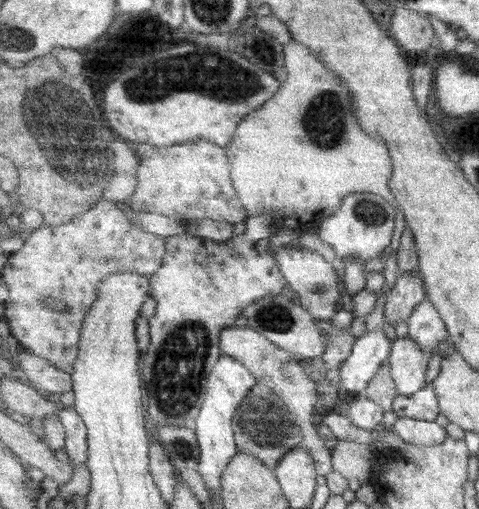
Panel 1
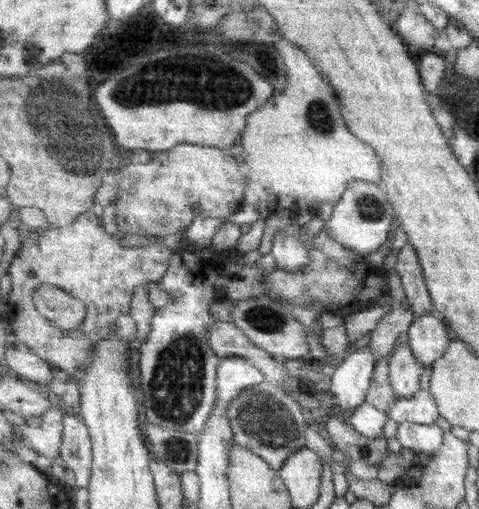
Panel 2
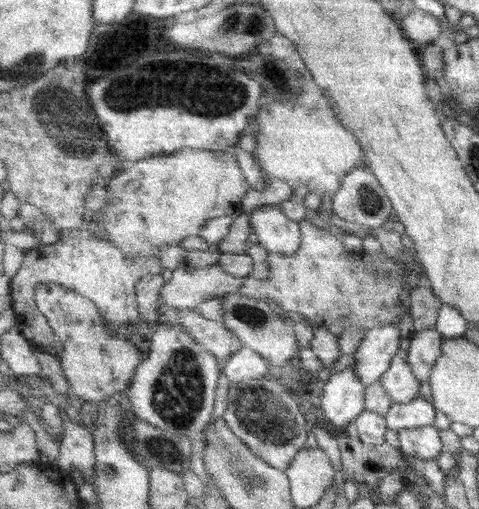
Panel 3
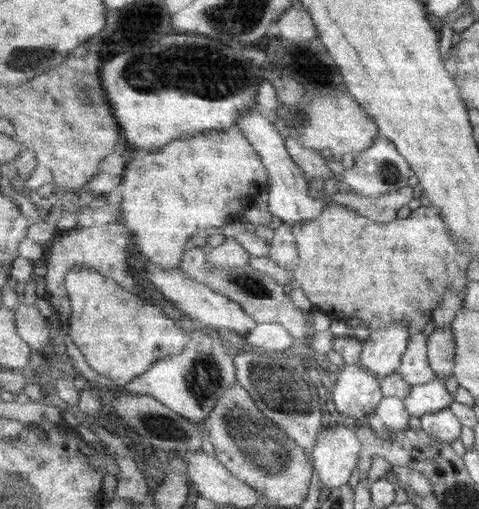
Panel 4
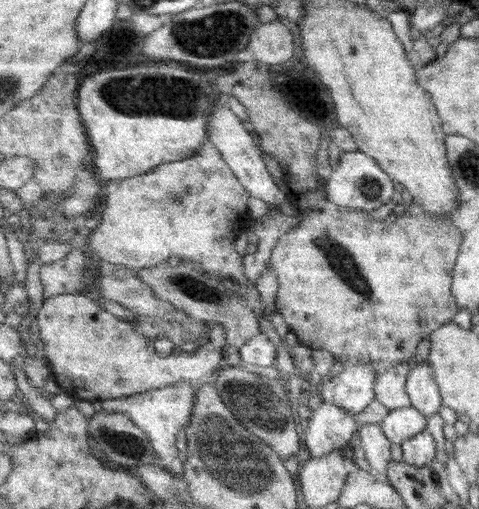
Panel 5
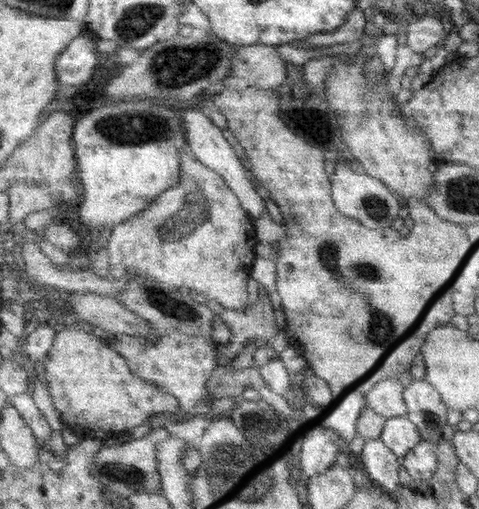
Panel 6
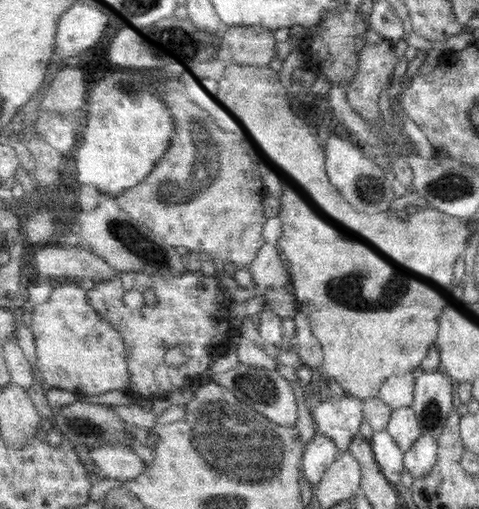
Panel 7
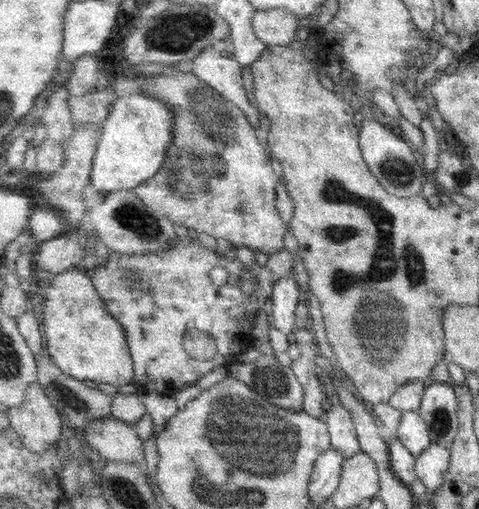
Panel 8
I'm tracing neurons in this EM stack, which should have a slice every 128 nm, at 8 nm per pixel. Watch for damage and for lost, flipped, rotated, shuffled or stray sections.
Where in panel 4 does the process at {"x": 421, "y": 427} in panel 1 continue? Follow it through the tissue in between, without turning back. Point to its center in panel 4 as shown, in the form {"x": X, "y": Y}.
{"x": 444, "y": 424}

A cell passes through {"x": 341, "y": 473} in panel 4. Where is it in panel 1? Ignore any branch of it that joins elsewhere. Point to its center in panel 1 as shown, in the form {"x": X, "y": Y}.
{"x": 297, "y": 472}

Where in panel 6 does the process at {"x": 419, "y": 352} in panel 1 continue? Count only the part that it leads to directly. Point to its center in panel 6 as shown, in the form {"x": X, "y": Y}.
{"x": 388, "y": 399}

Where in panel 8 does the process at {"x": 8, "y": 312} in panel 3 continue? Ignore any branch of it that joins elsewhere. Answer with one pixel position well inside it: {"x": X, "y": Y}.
{"x": 39, "y": 424}

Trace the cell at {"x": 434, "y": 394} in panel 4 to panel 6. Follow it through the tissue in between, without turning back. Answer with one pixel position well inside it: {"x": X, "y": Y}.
{"x": 401, "y": 434}

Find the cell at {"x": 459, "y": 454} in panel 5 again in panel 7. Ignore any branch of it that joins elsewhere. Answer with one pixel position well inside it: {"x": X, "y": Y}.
{"x": 478, "y": 434}

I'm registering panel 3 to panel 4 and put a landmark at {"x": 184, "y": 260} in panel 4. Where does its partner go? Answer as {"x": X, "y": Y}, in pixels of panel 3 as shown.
{"x": 164, "y": 281}

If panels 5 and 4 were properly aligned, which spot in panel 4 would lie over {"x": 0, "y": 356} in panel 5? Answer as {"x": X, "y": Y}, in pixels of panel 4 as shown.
{"x": 20, "y": 335}

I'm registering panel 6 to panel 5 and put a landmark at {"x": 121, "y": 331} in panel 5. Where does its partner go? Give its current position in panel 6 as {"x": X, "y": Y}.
{"x": 131, "y": 368}

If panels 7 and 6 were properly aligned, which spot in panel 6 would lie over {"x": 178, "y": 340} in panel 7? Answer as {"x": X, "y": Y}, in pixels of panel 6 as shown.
{"x": 187, "y": 379}

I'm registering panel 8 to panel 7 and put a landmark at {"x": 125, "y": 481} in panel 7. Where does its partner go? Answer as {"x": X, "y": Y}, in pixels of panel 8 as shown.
{"x": 138, "y": 470}

